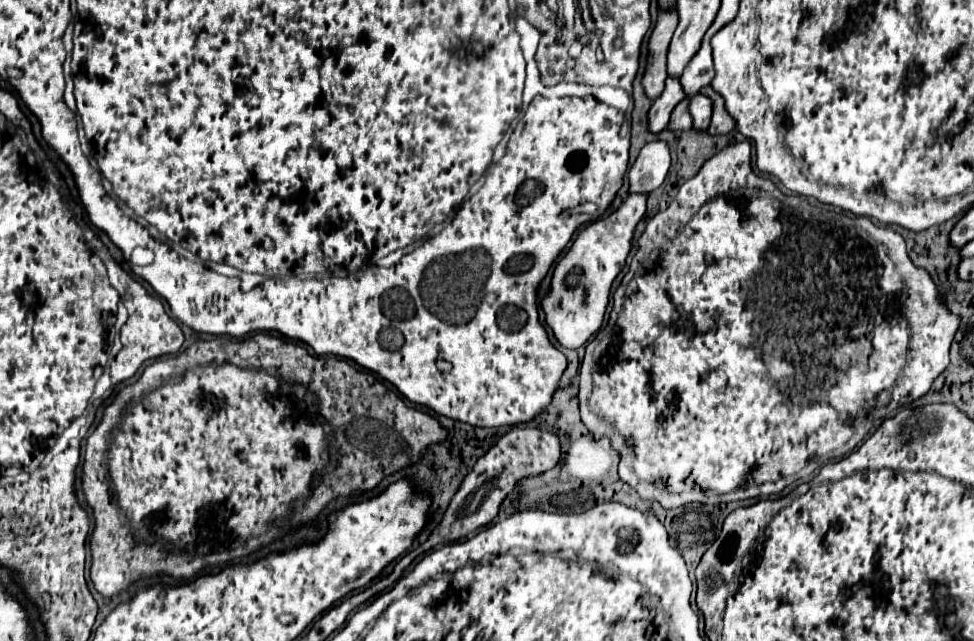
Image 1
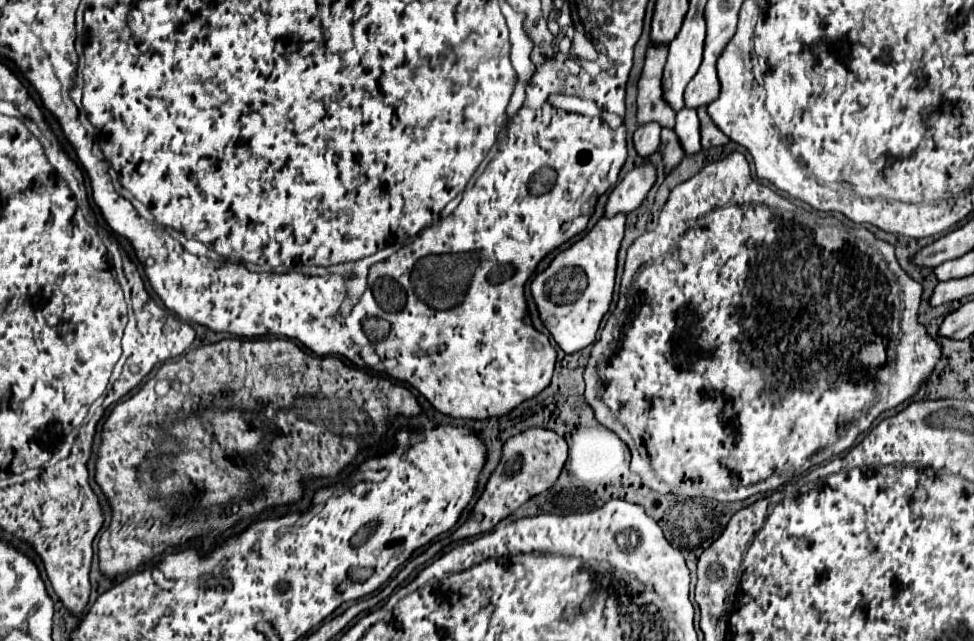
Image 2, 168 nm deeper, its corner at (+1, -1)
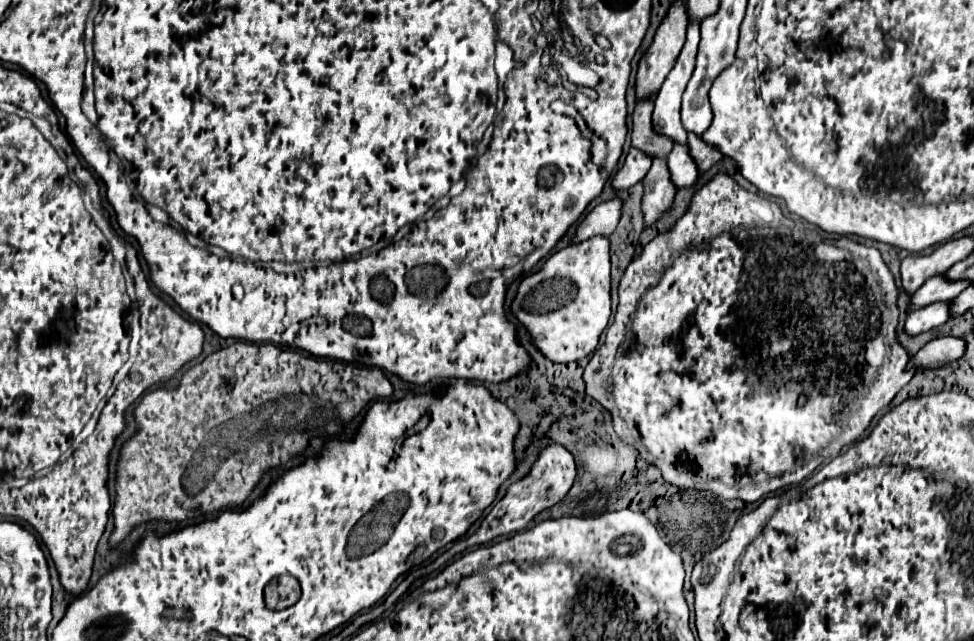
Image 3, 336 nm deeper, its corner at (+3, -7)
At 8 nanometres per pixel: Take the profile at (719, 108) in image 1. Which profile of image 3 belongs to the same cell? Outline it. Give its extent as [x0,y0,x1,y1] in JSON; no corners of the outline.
[688,133,722,171]

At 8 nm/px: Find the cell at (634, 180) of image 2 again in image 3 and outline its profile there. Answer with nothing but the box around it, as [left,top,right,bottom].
[576,197,620,241]

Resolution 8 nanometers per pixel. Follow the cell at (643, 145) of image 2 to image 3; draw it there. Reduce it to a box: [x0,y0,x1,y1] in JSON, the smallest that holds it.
[612,149,652,189]

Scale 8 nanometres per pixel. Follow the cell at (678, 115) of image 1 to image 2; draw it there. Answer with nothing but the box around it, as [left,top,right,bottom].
[660,129,684,175]

